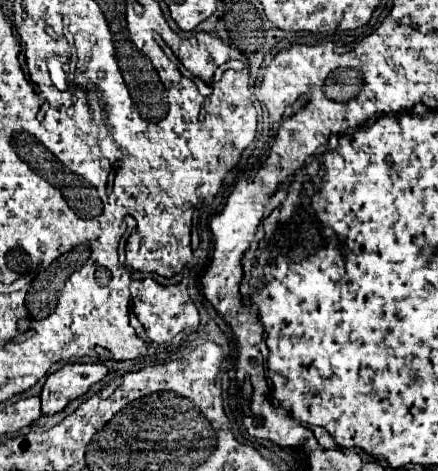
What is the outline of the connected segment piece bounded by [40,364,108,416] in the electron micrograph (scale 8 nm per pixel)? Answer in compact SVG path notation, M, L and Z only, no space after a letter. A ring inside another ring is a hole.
M66 364L46 378L42 388L42 414L62 412L72 400L84 396L96 382L108 374L104 364Z

